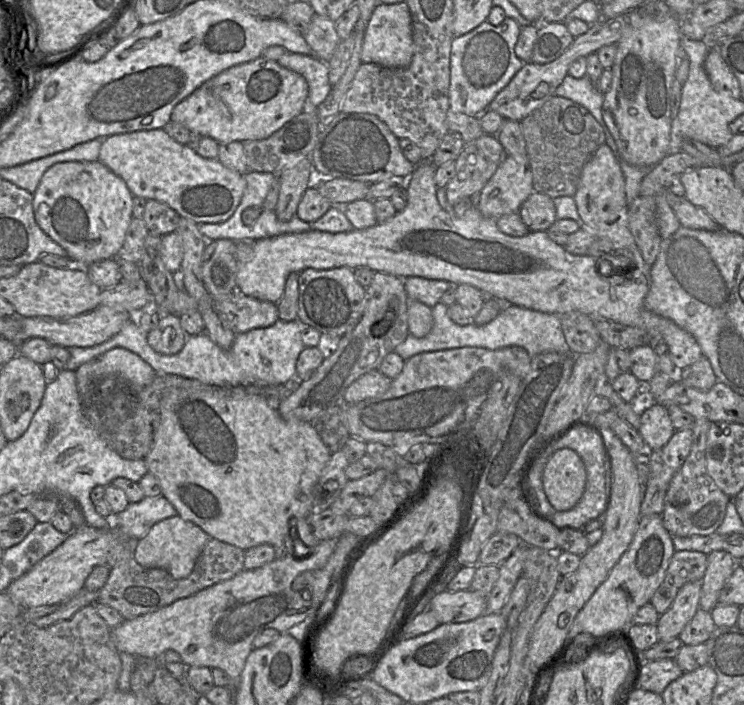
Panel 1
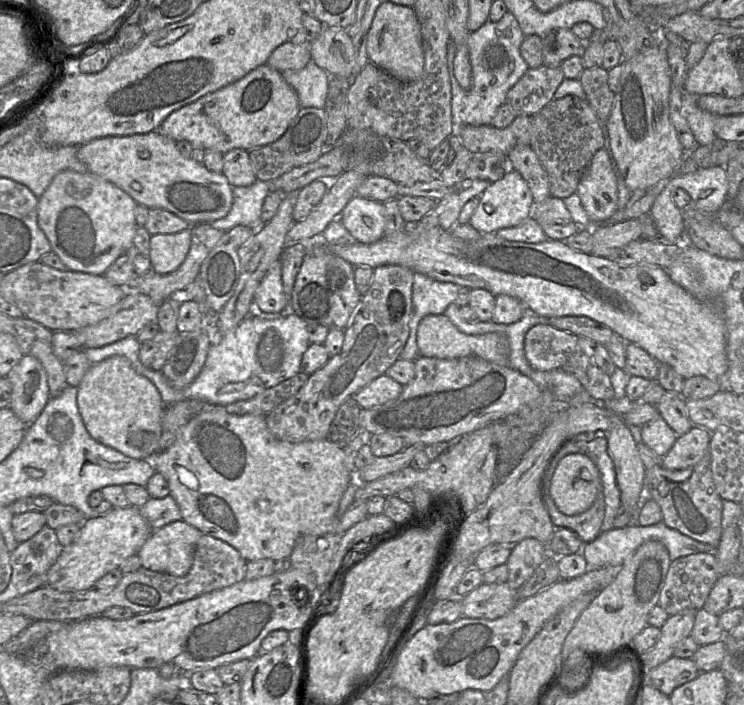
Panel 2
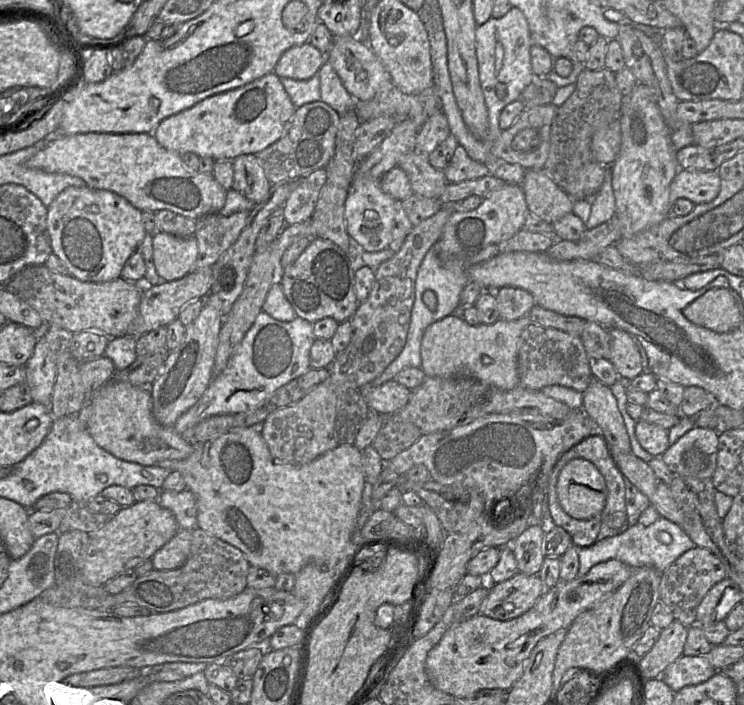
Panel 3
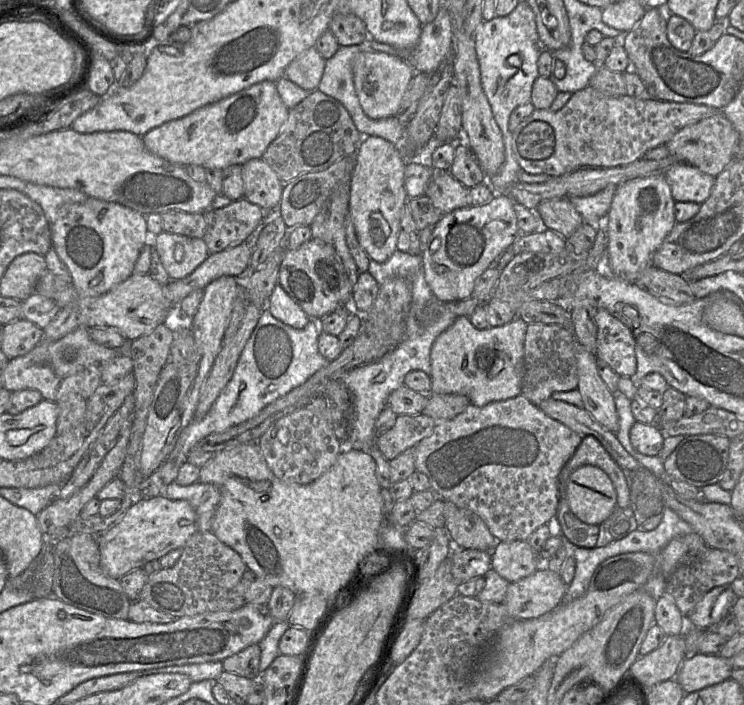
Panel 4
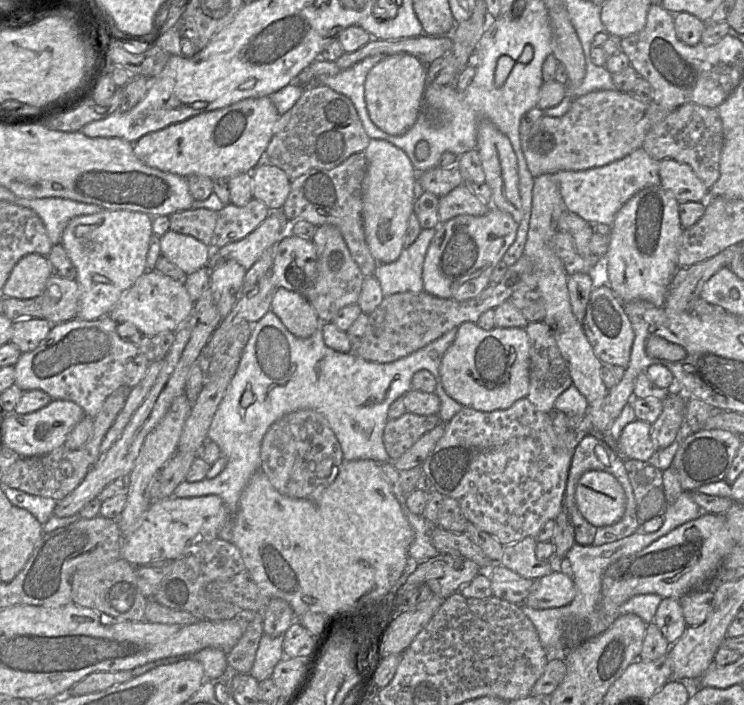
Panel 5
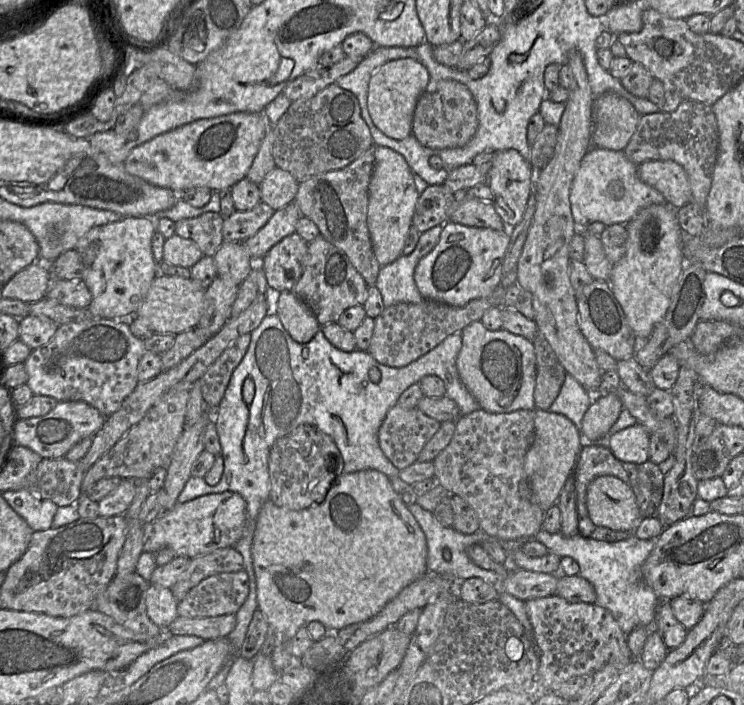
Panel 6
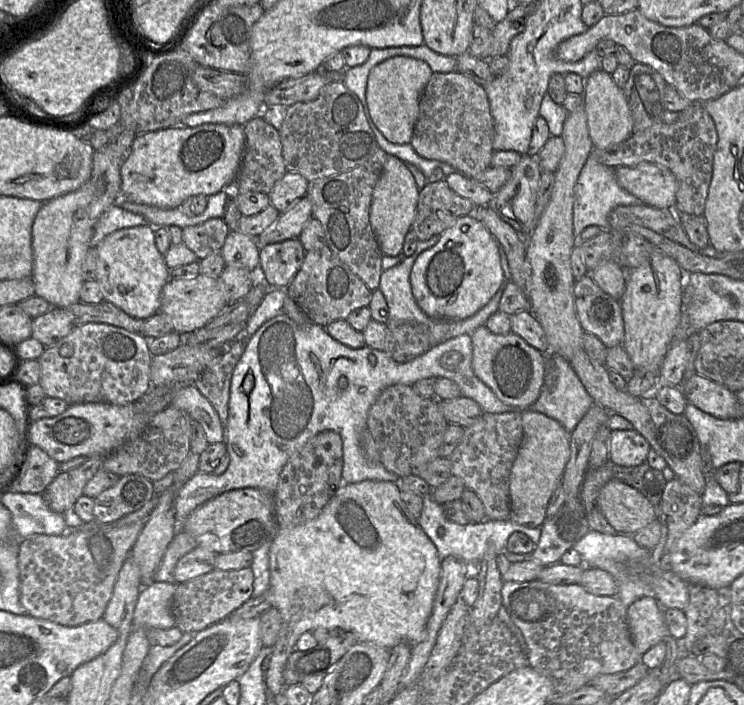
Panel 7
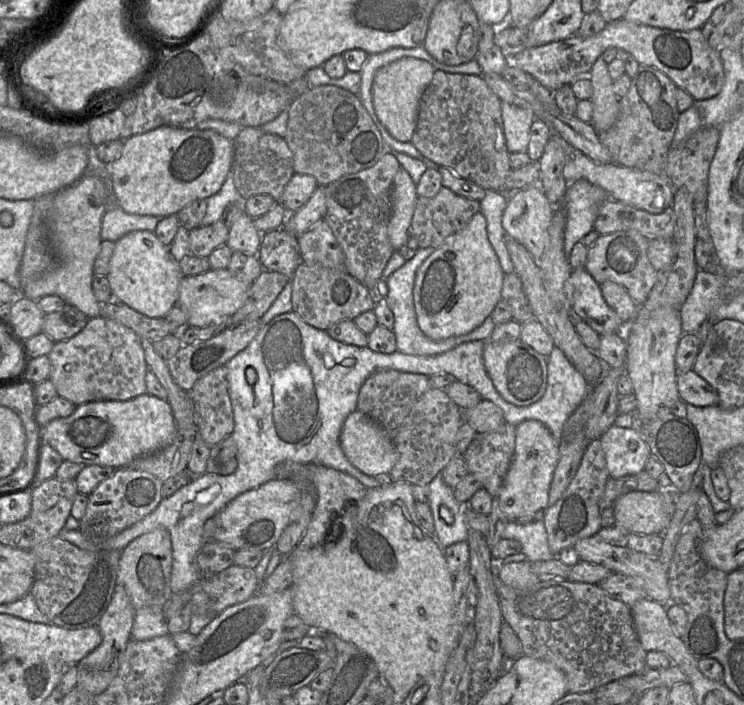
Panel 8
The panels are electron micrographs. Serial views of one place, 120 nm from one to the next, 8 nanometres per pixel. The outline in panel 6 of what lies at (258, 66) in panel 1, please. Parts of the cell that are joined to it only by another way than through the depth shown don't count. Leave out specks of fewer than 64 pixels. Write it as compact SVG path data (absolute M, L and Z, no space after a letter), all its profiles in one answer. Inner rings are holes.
M235 112L216 118L199 119L135 147L124 162L125 170L147 183L168 188L180 194L194 187L205 187L213 192L231 189L246 177L257 155L266 132L267 119L264 113Z

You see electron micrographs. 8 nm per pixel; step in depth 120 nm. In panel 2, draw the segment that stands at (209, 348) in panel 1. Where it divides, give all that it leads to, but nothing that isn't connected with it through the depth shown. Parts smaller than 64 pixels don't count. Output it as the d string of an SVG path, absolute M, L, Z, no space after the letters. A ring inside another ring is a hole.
M290 310L282 314L262 315L258 311L253 311L232 331L214 336L214 342L208 351L202 371L190 385L184 388L173 387L161 370L149 369L141 363L139 359L141 343L137 335L127 336L102 347L85 348L83 351L92 364L115 355L125 356L139 374L149 378L155 384L166 405L187 397L187 399L197 399L209 404L227 406L251 399L301 372L303 354L311 344L307 331L308 323Z

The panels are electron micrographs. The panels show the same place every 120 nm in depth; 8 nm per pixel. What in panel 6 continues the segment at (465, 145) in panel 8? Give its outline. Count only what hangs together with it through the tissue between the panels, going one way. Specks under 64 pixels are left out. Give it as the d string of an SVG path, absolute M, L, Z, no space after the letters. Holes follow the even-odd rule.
M430 78L416 104L412 135L430 149L457 148L466 145L477 128L477 104L468 87L455 80Z

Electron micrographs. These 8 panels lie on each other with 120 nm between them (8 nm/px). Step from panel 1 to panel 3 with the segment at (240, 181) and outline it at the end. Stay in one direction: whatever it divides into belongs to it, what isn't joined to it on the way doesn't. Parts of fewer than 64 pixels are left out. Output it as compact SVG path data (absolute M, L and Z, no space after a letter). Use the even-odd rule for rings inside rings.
M58 133L27 161L27 167L81 178L90 188L122 196L141 212L170 210L199 219L219 213L226 203L227 191L213 175L189 171L181 156L163 148L152 133Z

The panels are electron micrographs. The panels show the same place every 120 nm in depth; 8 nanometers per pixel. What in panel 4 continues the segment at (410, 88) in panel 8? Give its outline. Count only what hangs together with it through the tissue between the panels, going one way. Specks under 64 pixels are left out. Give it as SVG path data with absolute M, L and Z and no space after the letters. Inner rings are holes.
M361 52L353 61L354 86L364 113L375 120L396 117L416 71L405 59L377 52Z

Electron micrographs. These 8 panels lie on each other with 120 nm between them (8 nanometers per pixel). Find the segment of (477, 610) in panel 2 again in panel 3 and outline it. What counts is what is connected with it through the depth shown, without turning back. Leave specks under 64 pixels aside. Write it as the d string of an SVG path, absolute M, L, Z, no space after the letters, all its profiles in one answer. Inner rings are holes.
M517 573L497 584L489 584L489 592L479 614L508 621L531 609L547 589L538 575Z

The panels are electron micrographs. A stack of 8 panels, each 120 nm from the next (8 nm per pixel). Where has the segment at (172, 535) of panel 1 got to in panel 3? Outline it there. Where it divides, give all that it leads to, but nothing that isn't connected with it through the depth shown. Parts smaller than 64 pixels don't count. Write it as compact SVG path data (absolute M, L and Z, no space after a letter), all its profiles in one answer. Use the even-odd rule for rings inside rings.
M179 529L150 559L155 570L173 570L181 567L188 558L192 531Z

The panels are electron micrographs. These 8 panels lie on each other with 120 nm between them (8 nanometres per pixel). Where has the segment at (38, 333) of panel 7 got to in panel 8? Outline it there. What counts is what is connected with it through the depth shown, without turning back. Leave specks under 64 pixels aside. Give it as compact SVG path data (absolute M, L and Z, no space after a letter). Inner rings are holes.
M65 304L61 310L44 315L42 332L54 342L61 342L78 334L87 321L88 317L78 308Z

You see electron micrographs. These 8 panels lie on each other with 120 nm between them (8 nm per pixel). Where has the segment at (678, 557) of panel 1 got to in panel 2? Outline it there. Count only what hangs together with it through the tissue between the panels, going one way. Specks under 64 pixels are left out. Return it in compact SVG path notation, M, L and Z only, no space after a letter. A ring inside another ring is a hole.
M702 552L677 558L670 563L658 605L669 616L676 615L683 610L698 611L704 607L718 578L717 560L713 552Z

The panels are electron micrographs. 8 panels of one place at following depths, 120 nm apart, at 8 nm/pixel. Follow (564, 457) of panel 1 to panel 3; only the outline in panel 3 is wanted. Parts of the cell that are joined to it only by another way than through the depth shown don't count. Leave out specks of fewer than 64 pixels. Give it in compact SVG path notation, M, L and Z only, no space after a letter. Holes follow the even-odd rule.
M575 458L560 471L556 484L560 506L578 520L600 515L605 506L605 479L589 460Z

